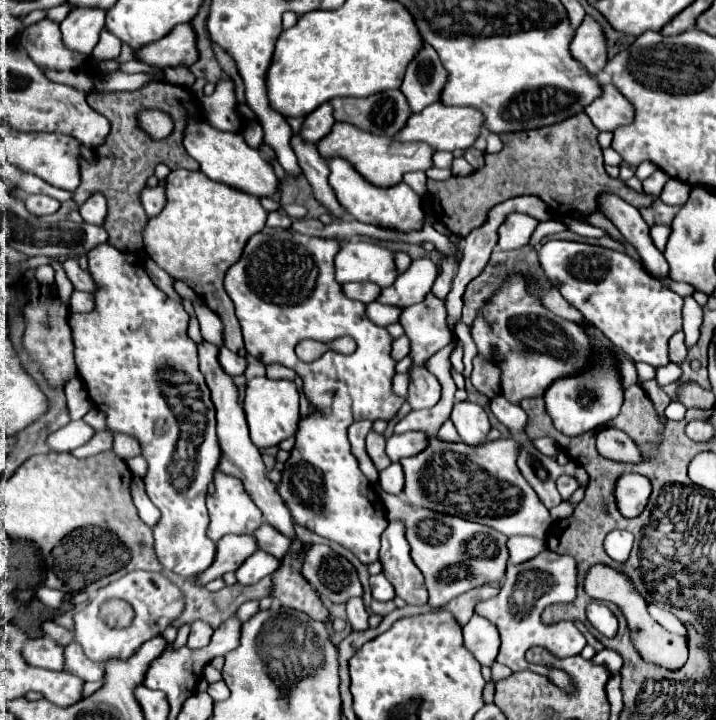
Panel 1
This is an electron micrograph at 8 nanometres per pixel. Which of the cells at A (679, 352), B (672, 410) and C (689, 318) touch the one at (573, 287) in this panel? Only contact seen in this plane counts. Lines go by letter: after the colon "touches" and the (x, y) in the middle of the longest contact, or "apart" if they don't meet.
A: touches (667, 344)
B: apart
C: touches (681, 313)

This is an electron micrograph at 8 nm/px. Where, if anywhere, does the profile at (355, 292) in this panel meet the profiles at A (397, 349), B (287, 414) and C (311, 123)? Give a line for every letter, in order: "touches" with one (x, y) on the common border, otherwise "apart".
A: apart
B: apart
C: apart

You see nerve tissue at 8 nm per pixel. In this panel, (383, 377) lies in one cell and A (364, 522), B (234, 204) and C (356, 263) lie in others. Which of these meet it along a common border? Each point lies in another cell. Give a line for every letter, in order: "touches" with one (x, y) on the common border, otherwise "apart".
A: touches (331, 399)
B: touches (226, 290)
C: touches (334, 268)

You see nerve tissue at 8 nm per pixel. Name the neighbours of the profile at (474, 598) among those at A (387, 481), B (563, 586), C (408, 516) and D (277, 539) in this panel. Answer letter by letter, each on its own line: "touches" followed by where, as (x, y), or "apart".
A: apart
B: touches (478, 604)
C: touches (460, 594)
D: apart

